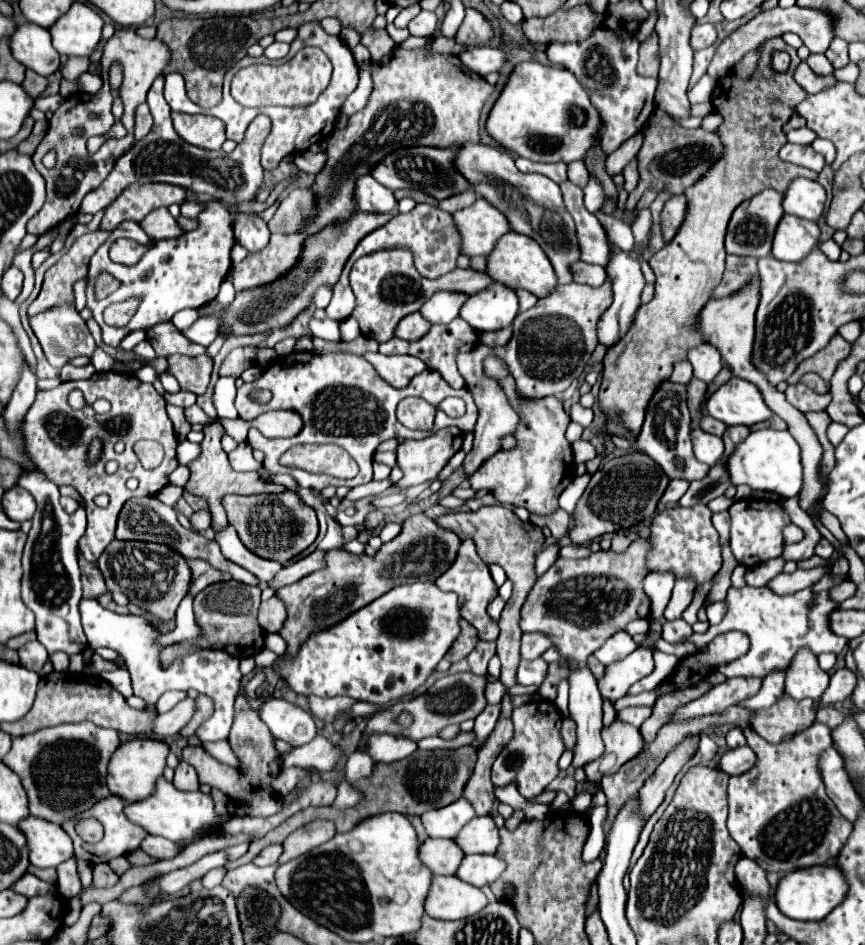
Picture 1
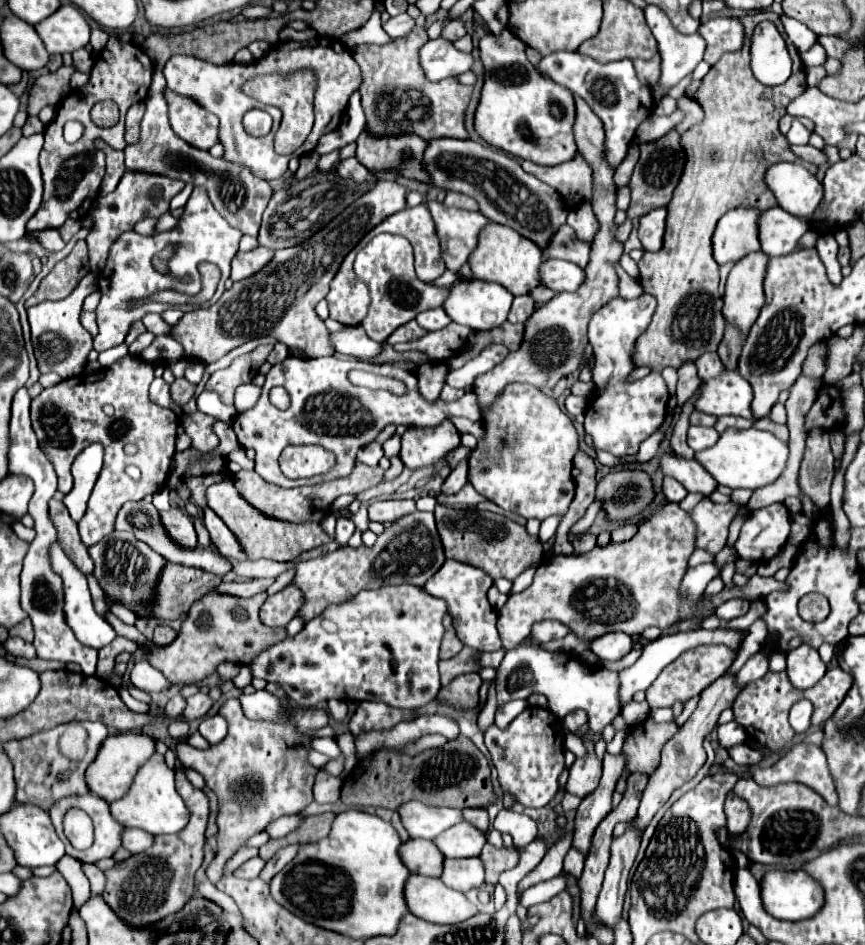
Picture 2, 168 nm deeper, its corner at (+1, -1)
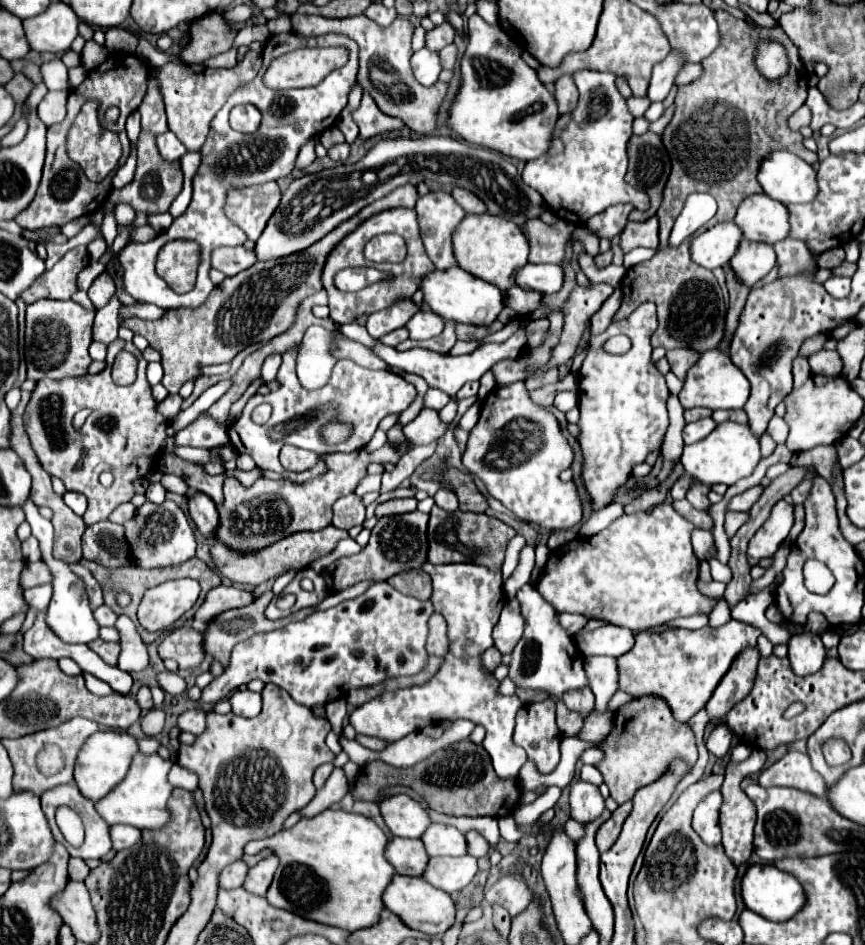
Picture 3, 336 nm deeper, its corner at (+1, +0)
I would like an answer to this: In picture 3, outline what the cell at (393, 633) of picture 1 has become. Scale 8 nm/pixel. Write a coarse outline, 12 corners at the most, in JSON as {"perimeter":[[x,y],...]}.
{"perimeter":[[387,581],[235,645],[203,689],[313,707],[415,675],[431,601]]}

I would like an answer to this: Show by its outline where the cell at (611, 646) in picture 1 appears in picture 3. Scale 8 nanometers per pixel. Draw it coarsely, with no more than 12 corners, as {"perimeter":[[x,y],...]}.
{"perimeter":[[603,625],[579,639],[583,655],[621,657],[635,643],[627,627]]}

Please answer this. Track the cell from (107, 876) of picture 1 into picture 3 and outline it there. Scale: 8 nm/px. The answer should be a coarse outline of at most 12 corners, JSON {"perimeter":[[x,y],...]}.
{"perimeter":[[69,859],[69,879],[85,881],[89,867],[83,859]]}

